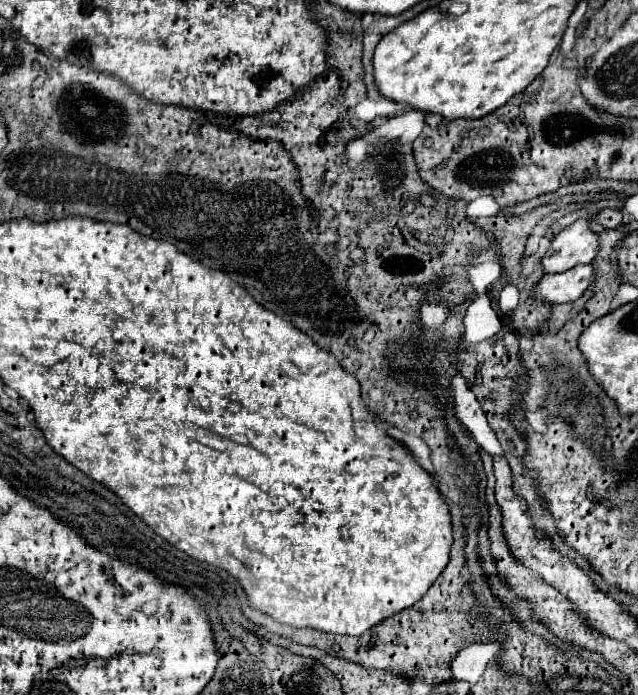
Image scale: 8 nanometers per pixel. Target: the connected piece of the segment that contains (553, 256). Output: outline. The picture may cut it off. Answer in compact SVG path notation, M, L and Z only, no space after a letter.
M577 220L559 232L543 256L547 274L565 272L577 264L591 264L599 252L599 234L589 228L589 220Z

